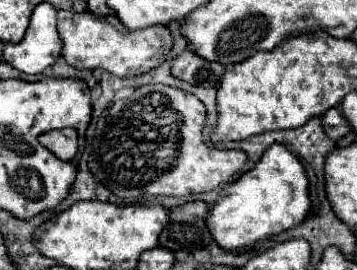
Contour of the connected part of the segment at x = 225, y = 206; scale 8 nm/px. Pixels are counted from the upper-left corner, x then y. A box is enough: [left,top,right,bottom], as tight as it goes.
[210,145,312,251]

